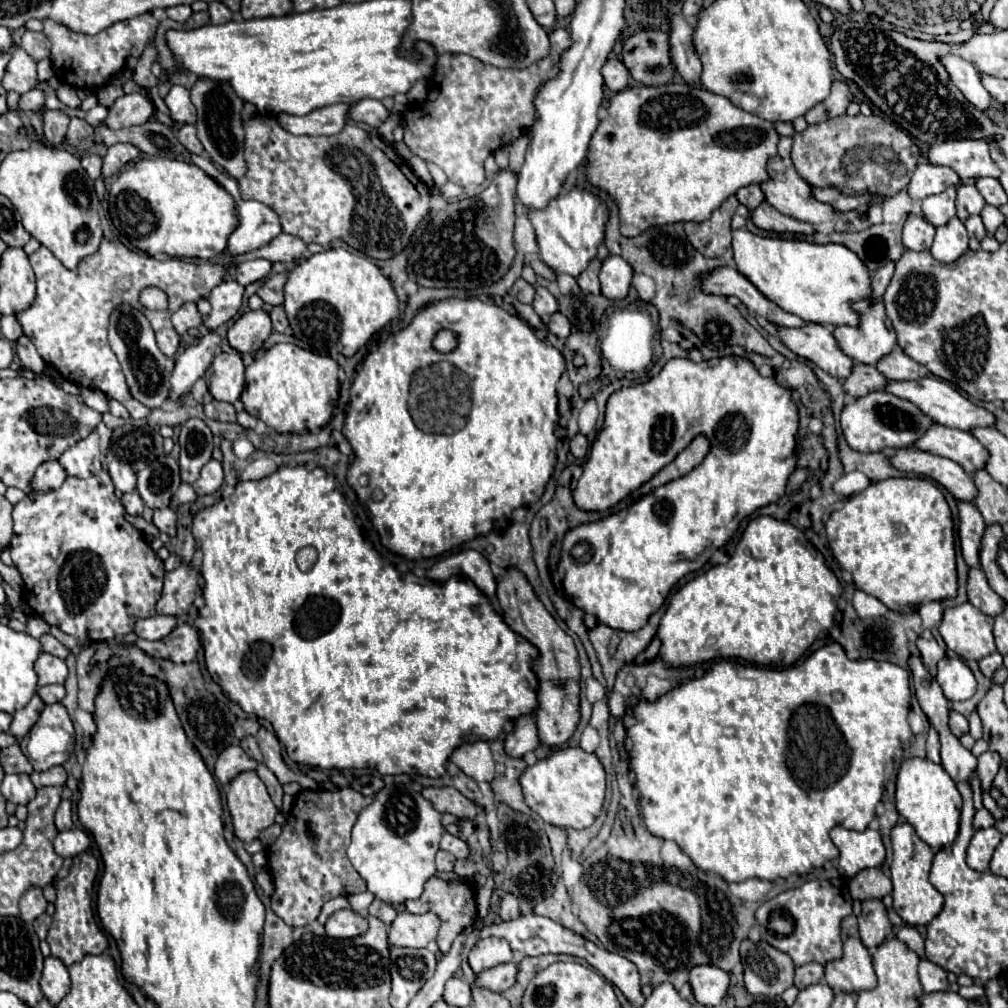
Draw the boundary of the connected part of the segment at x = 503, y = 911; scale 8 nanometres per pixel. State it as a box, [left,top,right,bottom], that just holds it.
[498,893,520,921]

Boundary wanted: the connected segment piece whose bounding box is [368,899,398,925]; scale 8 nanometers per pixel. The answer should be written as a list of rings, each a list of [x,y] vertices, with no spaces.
[[[374,899],[372,905],[368,907],[368,913],[374,915],[374,917],[378,917],[380,921],[384,921],[386,925],[390,925],[390,923],[394,921],[394,917],[396,917],[398,911],[392,909],[388,903],[384,903],[384,901],[380,901],[380,899]]]

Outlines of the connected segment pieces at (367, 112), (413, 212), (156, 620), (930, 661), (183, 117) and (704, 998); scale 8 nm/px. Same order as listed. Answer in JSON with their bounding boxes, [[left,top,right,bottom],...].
[[350,99,390,127],[240,115,430,259],[134,615,178,641],[916,637,944,675],[164,85,196,125],[690,965,730,1007]]

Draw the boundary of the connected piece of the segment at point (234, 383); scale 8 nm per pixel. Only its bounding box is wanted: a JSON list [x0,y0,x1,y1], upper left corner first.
[208,351,244,403]

